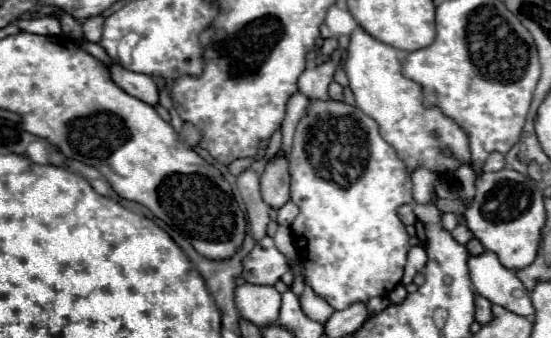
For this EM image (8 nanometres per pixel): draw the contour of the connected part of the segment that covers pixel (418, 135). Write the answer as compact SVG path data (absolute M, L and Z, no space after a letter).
M358 27L350 35L344 69L350 79L350 89L356 97L356 105L378 121L382 137L398 151L398 157L406 161L408 171L424 165L430 171L436 171L436 167L440 167L440 171L436 173L450 173L470 159L468 135L436 107L424 107L422 89L418 87L418 83L402 75L398 51L394 47L376 41L370 33Z

